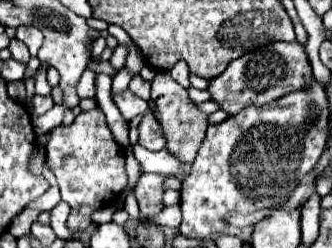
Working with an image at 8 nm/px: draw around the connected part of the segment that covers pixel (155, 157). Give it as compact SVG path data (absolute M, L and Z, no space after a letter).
M135 144L133 146L133 156L139 162L141 170L147 172L159 172L159 174L173 174L181 170L181 162L169 152L169 150L159 150L159 152L149 152L143 146Z

